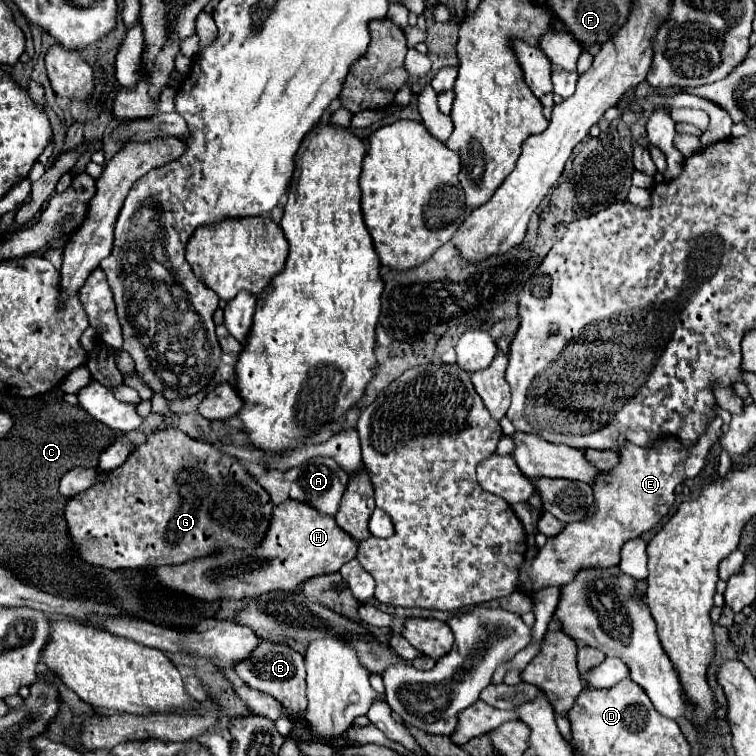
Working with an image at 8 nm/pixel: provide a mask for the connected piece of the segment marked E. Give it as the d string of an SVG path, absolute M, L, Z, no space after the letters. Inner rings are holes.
M717 417L709 425L707 433L701 435L697 445L693 447L683 447L671 437L659 441L653 449L643 449L625 443L619 449L621 463L607 473L603 471L593 483L595 501L587 517L565 525L559 535L549 537L547 543L537 549L537 555L531 561L523 561L517 591L531 595L549 585L567 585L581 569L605 569L619 565L619 551L623 543L655 527L673 507L675 487L683 479L695 477L703 469L705 457L709 453L709 447L717 441L719 429L721 419Z

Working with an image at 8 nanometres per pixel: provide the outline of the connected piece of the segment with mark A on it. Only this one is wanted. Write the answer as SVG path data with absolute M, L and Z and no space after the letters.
M313 457L297 467L291 467L285 471L285 479L291 485L289 497L297 499L297 501L305 501L311 503L313 507L319 509L321 515L335 515L343 497L343 491L347 487L349 475L331 459L331 457Z

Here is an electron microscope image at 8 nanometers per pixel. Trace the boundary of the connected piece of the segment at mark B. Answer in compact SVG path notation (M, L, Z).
M263 641L245 661L241 661L241 665L239 663L235 665L235 671L251 689L271 695L275 701L279 701L285 713L297 715L297 713L305 711L305 707L307 707L305 663L303 663L303 655L293 651L289 645Z

